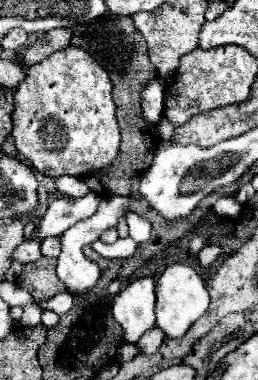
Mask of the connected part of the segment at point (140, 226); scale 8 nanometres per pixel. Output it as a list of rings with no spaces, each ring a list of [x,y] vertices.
[[[134,211],[128,213],[128,235],[136,241],[136,243],[144,243],[150,237],[150,221]]]

